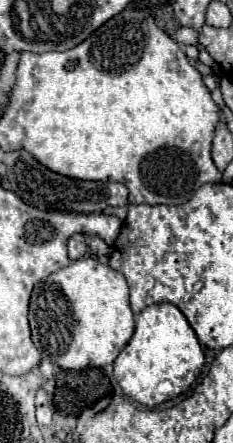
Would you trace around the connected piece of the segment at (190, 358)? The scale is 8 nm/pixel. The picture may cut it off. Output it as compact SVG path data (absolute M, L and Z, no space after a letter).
M170 302L152 304L136 318L136 332L114 360L114 378L126 396L142 406L154 408L186 392L204 368L204 352L186 316Z

